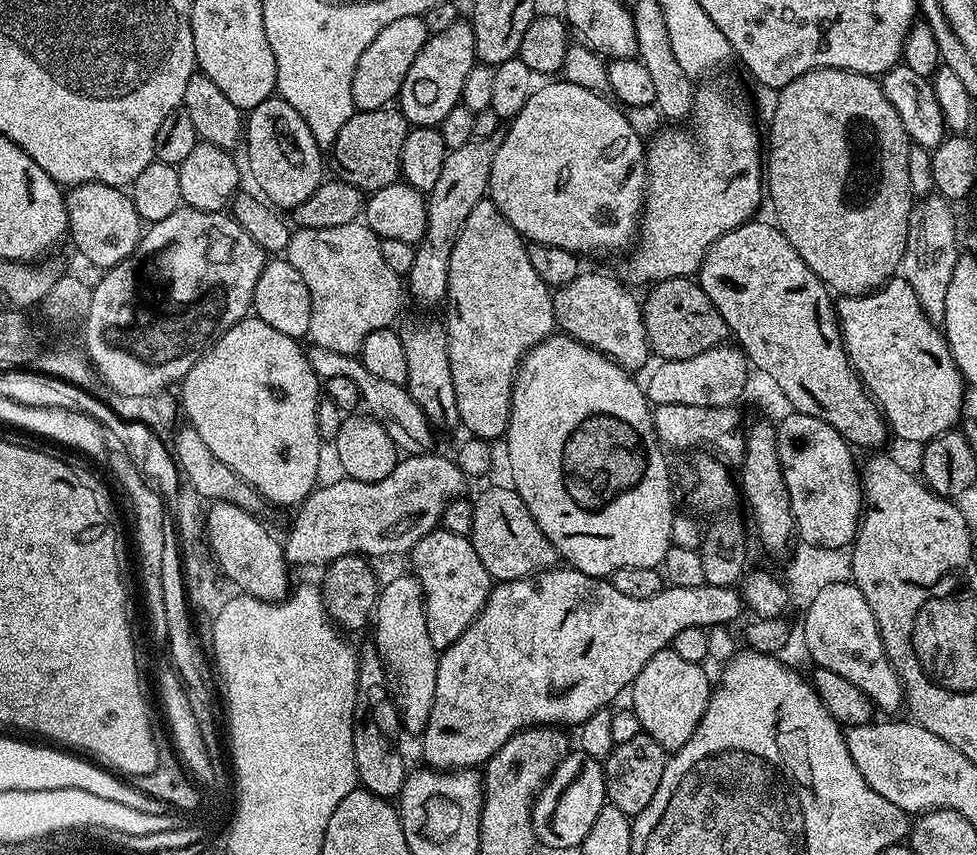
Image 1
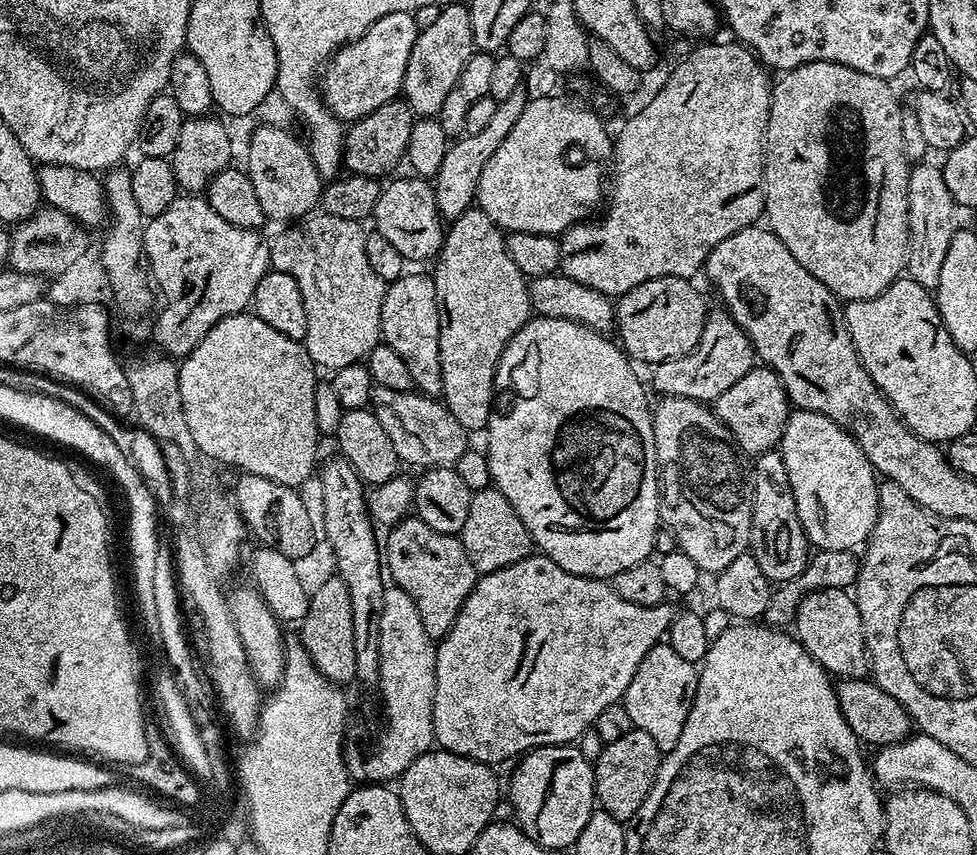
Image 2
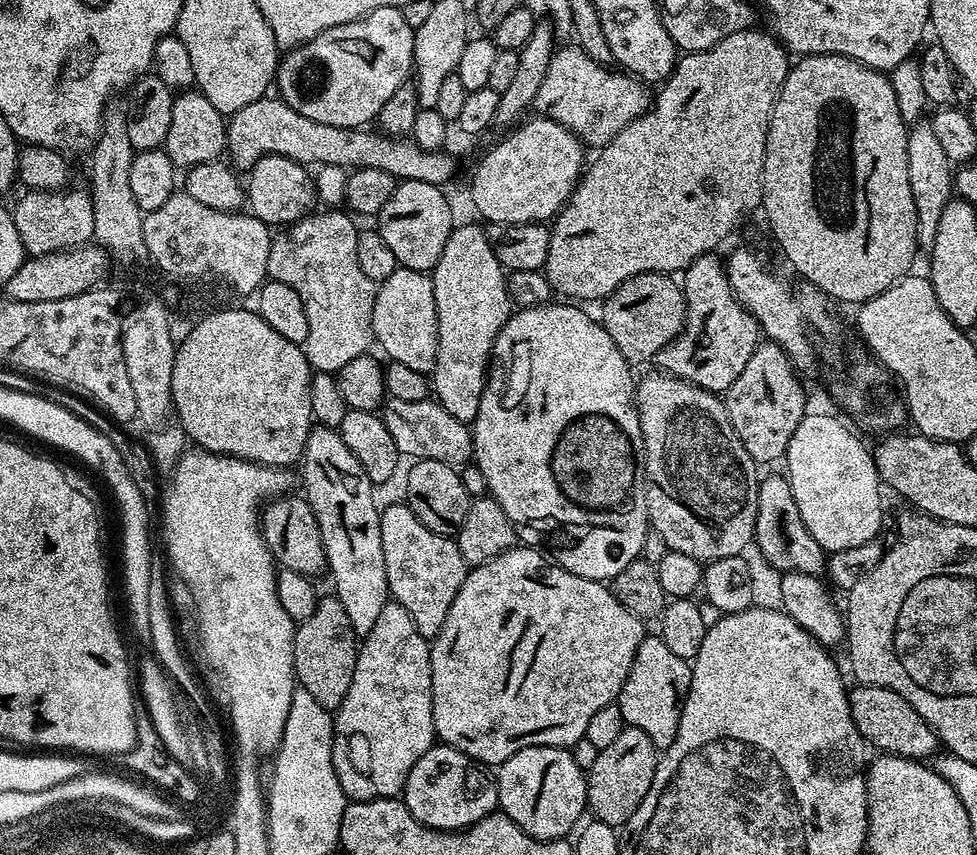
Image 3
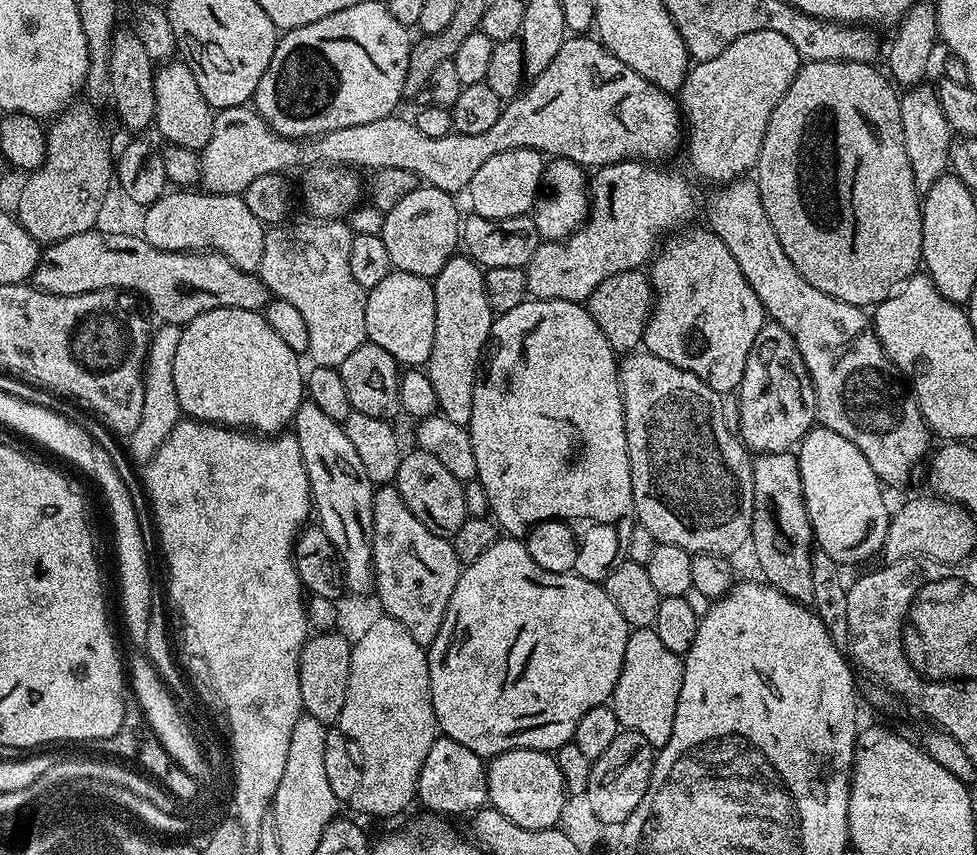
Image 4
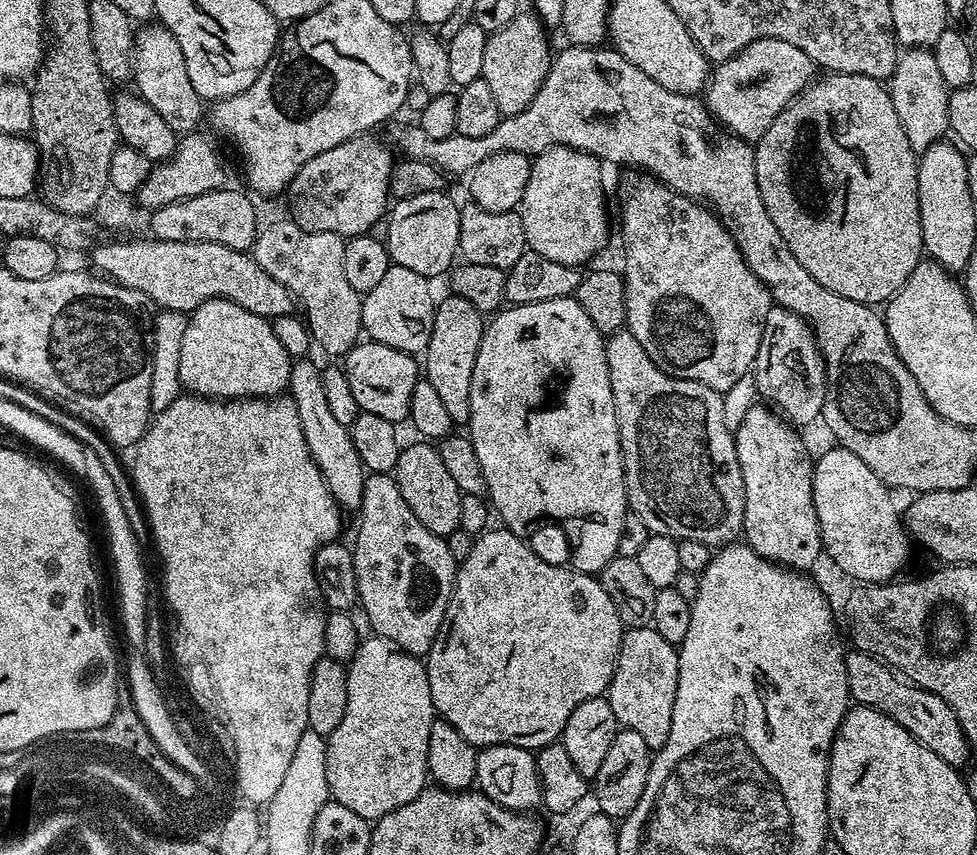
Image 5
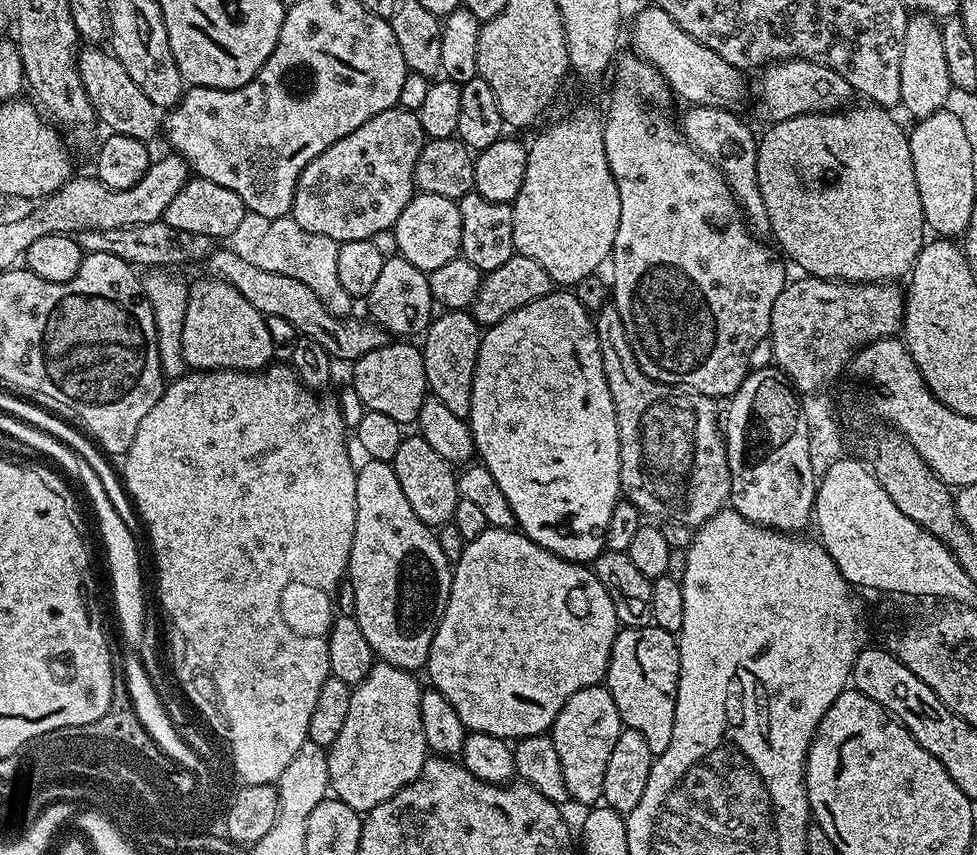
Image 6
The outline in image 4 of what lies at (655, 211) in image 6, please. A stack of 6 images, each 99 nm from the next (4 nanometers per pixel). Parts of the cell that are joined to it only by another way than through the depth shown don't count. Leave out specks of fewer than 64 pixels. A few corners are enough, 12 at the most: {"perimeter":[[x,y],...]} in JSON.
{"perimeter":[[669,235],[642,344],[735,393],[766,313],[722,238]]}

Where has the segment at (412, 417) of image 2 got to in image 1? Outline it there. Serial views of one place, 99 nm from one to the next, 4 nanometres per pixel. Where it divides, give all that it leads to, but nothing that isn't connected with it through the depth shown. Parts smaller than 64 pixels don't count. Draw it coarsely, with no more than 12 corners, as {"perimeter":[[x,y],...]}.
{"perimeter":[[315,346],[321,381],[358,386],[367,415],[401,453],[427,456],[437,433],[407,387],[370,374],[356,356]]}

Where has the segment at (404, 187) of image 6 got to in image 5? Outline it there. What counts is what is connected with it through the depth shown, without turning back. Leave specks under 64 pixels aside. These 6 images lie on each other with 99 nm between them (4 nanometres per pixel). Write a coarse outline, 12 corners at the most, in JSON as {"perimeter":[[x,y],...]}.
{"perimeter":[[376,134],[310,158],[286,189],[307,232],[367,234],[390,208]]}

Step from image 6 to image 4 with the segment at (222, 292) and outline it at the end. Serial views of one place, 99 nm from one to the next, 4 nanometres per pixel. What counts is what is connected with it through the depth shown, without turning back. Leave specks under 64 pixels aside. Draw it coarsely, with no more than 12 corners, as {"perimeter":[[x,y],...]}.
{"perimeter":[[259,312],[183,325],[185,417],[280,434],[306,398],[301,357]]}

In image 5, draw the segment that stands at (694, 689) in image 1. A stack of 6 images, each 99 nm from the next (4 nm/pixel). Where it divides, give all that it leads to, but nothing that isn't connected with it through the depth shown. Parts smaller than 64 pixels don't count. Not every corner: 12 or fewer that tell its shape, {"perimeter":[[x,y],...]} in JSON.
{"perimeter":[[620,639],[606,698],[620,728],[659,750],[678,694],[677,645]]}

